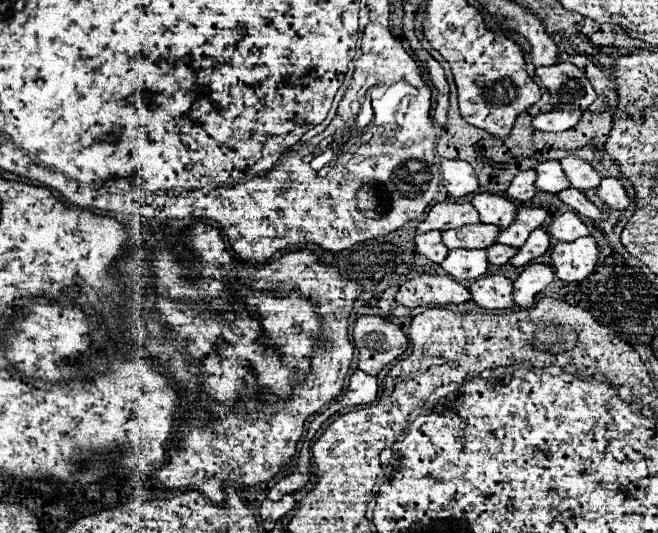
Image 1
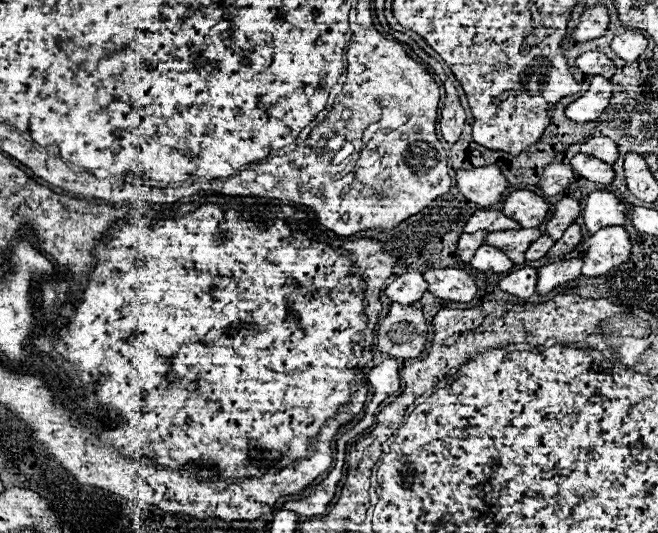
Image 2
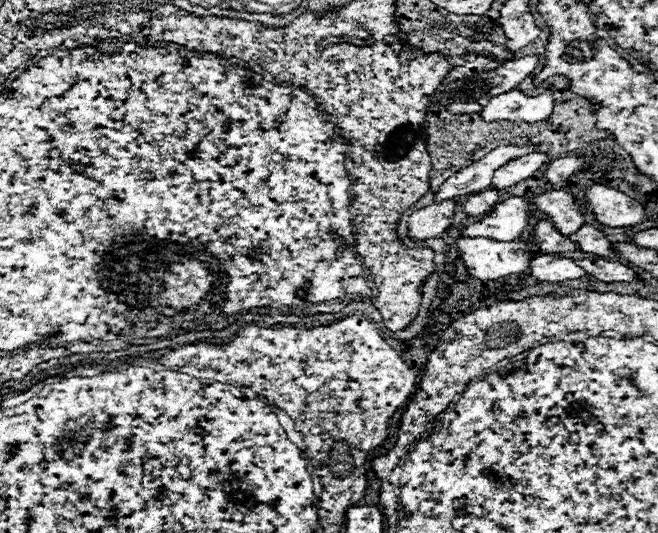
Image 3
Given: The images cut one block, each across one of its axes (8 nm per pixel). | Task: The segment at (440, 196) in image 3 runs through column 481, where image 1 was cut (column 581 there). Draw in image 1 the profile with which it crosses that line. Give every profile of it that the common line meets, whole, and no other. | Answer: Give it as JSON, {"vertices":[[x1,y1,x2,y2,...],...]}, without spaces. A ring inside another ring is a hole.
{"vertices":[[576,156,562,158,560,162,562,162,564,174,566,174,572,188,590,190,590,188,596,188,602,180,602,174,598,170,594,170,590,164,586,164,584,160,580,160]]}

